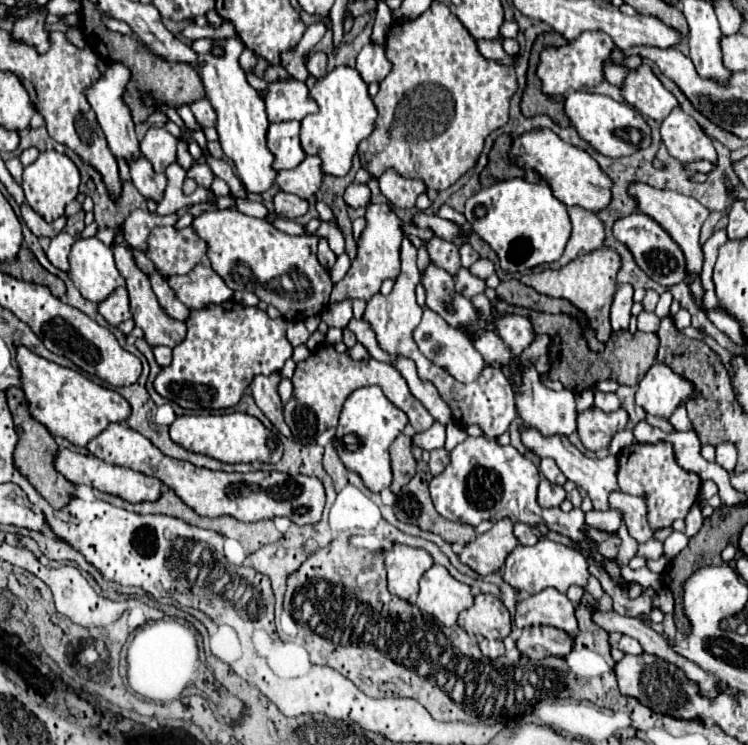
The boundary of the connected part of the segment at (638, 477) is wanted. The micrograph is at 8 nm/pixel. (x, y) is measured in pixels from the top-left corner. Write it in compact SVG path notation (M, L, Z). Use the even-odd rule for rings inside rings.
M670 442L636 443L618 454L618 484L620 490L632 496L646 496L648 522L654 530L668 528L676 518L686 518L690 506L698 498L700 478L694 472L682 470L674 458Z

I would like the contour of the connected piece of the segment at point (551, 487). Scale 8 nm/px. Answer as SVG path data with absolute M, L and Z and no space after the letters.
M542 480L538 486L538 504L542 508L552 508L552 506L560 506L562 500L566 498L566 490L550 480Z

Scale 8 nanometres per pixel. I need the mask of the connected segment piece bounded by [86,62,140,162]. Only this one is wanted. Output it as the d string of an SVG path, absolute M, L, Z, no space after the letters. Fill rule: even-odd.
M110 62L106 66L106 74L100 76L100 80L92 88L86 90L88 102L94 108L94 112L98 116L98 124L100 124L100 128L102 128L106 140L108 140L108 148L112 150L112 154L116 158L122 158L126 162L128 160L136 160L138 154L140 154L140 144L138 144L138 138L134 134L134 122L132 122L130 110L122 102L122 94L124 94L124 88L126 88L128 78L130 78L130 70L124 64Z

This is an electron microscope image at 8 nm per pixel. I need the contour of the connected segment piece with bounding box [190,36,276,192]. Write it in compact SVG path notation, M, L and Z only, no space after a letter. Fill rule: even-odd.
M200 38L190 44L190 48L196 52L200 62L200 78L206 90L206 98L210 100L218 122L216 130L220 136L220 146L228 158L236 164L238 178L250 192L264 192L274 182L276 170L272 168L274 156L270 150L266 150L266 130L268 130L268 118L264 112L264 102L260 94L248 84L246 72L242 70L238 58L244 50L242 40L236 38ZM214 48L222 48L222 56L214 52Z

